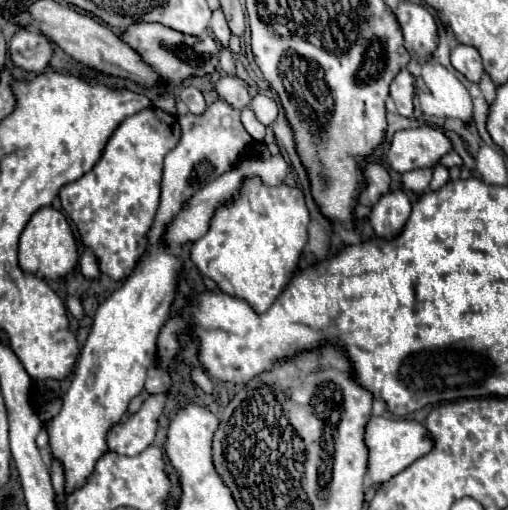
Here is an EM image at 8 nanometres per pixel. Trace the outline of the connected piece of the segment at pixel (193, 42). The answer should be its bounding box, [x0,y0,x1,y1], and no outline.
[121,24,221,86]

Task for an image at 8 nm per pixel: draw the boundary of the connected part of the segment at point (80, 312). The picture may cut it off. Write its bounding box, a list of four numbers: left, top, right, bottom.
[66,295,84,320]

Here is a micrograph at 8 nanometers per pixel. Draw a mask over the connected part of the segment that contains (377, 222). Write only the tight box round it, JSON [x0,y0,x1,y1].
[369,190,411,240]

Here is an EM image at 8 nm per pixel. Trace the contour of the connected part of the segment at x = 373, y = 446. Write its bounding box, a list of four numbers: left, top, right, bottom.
[365,416,435,486]

